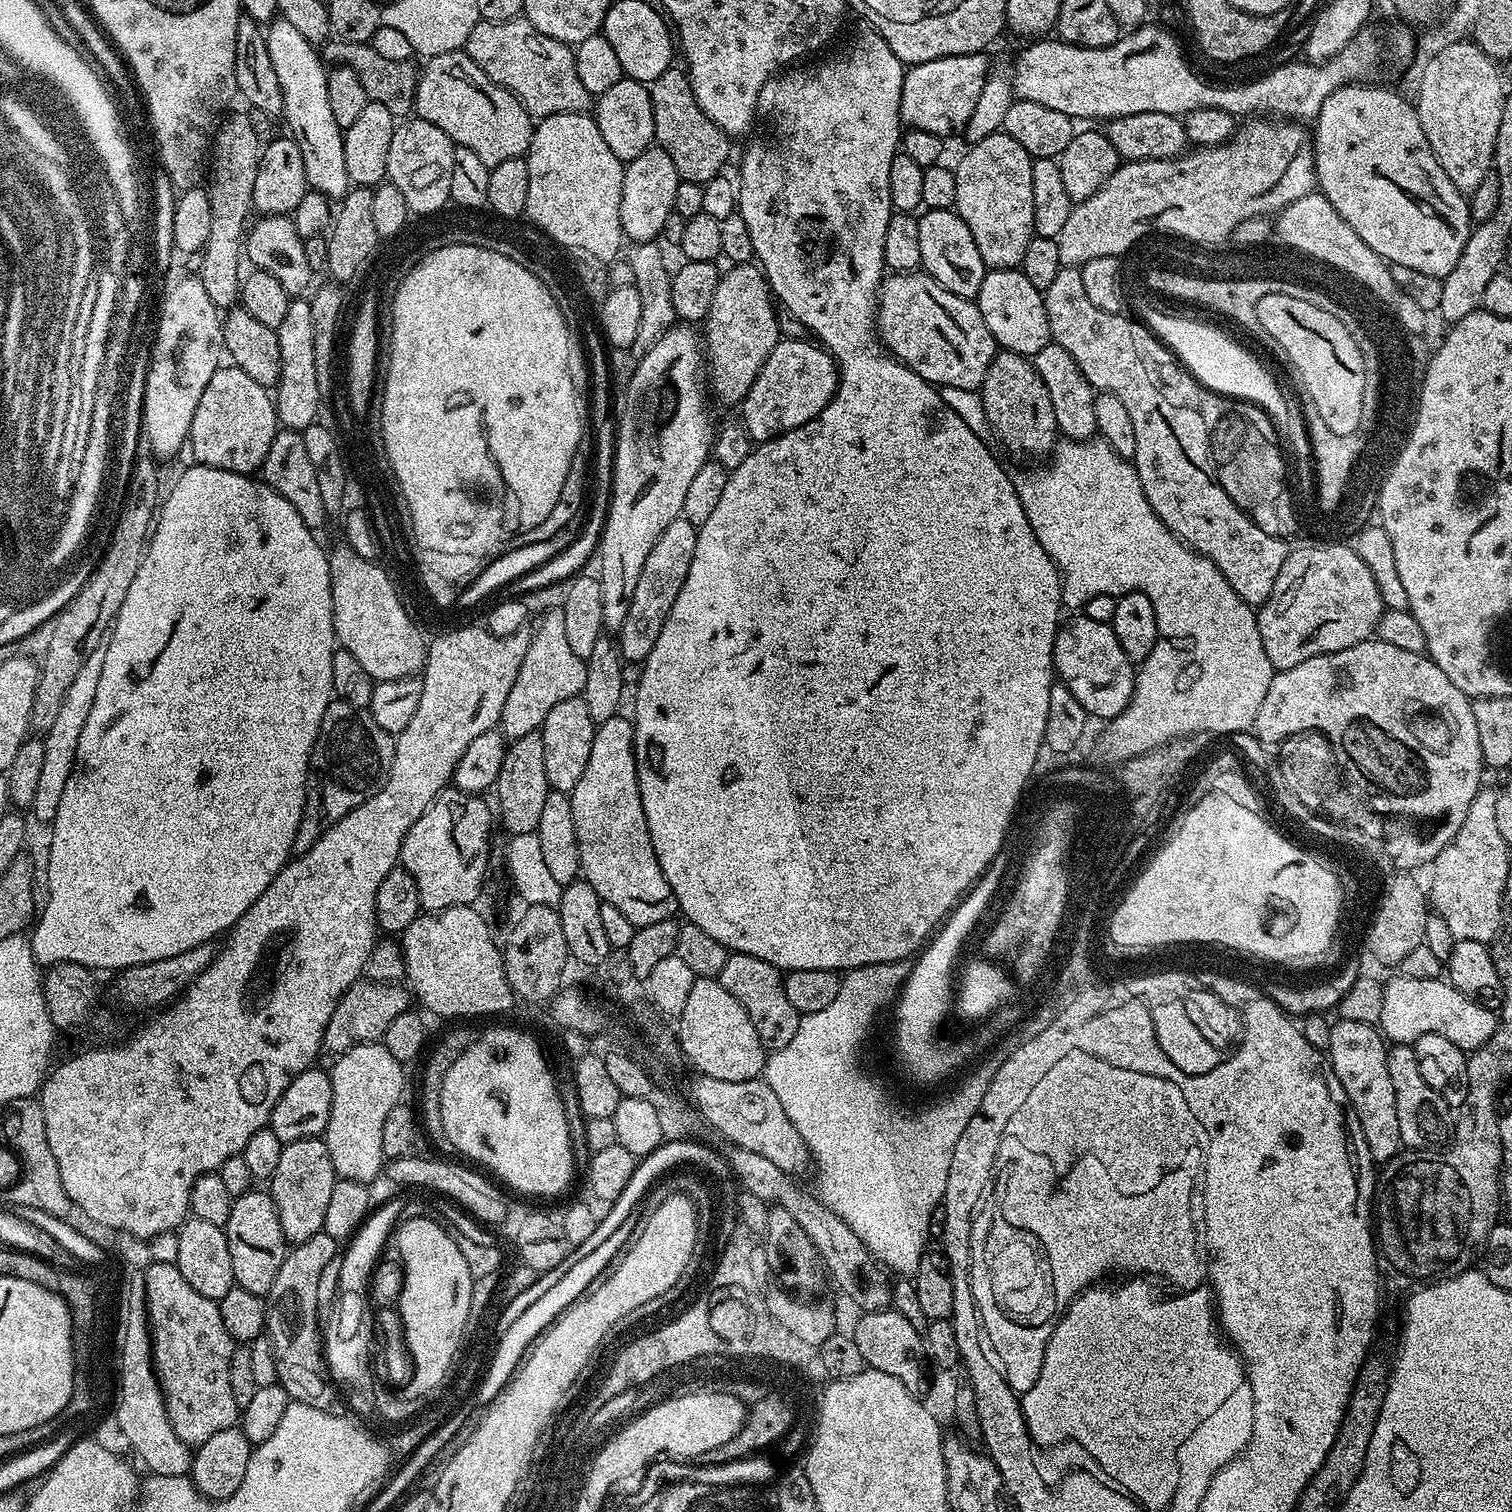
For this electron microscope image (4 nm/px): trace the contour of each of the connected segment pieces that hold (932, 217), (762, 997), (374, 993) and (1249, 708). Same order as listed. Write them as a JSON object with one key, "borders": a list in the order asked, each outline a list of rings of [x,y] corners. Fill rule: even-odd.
{"borders":[[[[954,210],[925,211],[918,219],[918,246],[923,271],[932,276],[946,290],[959,296],[975,298],[985,274],[982,254],[974,246],[970,226]],[[924,215],[924,216],[923,216]]],[[[734,952],[726,958],[726,966],[722,966],[718,979],[721,986],[734,994],[738,1006],[750,1014],[750,1022],[754,1022],[754,1030],[758,1030],[758,1038],[764,1049],[777,1052],[786,1046],[786,1042],[790,1042],[790,1038],[794,1038],[802,1013],[794,1010],[794,1006],[790,1006],[790,1001],[786,999],[781,969],[770,962],[762,962],[762,958]]],[[[367,978],[352,984],[338,1002],[334,1014],[330,1014],[330,1026],[326,1026],[324,1048],[339,1054],[348,1051],[354,1044],[370,1044],[379,1041],[384,1031],[398,1018],[398,1014],[409,1011],[410,992],[403,983],[380,984]]],[[[1064,438],[1053,447],[1050,453],[1050,461],[1045,468],[1036,468],[1033,472],[1015,473],[1014,483],[1016,493],[1022,502],[1022,510],[1026,510],[1026,522],[1030,522],[1030,530],[1034,530],[1034,538],[1046,550],[1046,554],[1056,563],[1056,569],[1060,571],[1060,598],[1065,609],[1083,609],[1088,600],[1096,595],[1108,595],[1115,598],[1125,596],[1128,592],[1141,592],[1150,598],[1150,606],[1154,606],[1154,618],[1158,622],[1158,638],[1154,642],[1154,650],[1139,665],[1136,673],[1136,685],[1132,691],[1130,702],[1126,710],[1122,710],[1120,716],[1116,716],[1116,724],[1108,728],[1108,736],[1100,740],[1100,750],[1108,752],[1122,752],[1124,756],[1132,752],[1149,750],[1151,744],[1158,743],[1160,736],[1168,736],[1177,739],[1181,730],[1191,732],[1226,732],[1233,734],[1251,729],[1256,722],[1256,715],[1262,706],[1262,698],[1266,698],[1266,690],[1270,690],[1270,682],[1274,675],[1274,669],[1270,658],[1266,658],[1266,650],[1262,650],[1262,634],[1258,634],[1258,622],[1253,605],[1246,603],[1226,582],[1224,575],[1218,570],[1213,560],[1207,560],[1205,556],[1188,547],[1183,540],[1177,540],[1170,529],[1163,524],[1152,512],[1150,502],[1140,485],[1140,479],[1135,467],[1129,461],[1121,458],[1105,440],[1099,438]]]]}

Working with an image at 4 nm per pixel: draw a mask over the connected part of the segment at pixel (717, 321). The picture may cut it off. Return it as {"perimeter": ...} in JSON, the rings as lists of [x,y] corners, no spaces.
{"perimeter":[[[752,262],[738,264],[729,269],[729,272],[725,271],[721,275],[714,290],[708,314],[702,321],[702,327],[704,327],[704,332],[702,328],[702,348],[706,353],[707,375],[708,372],[712,375],[711,395],[713,392],[724,404],[739,405],[750,390],[754,378],[758,378],[758,370],[762,370],[770,350],[774,350],[774,346],[780,343],[782,333],[780,333],[780,320],[776,317],[777,305],[774,303],[774,297],[763,271]]]}

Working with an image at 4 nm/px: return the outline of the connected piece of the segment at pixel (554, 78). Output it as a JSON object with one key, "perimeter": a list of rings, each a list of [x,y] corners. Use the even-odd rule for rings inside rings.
{"perimeter":[[[527,18],[515,20],[481,20],[470,30],[470,38],[465,42],[463,51],[483,70],[488,77],[505,88],[507,92],[520,99],[522,106],[533,118],[543,118],[562,114],[563,112],[588,112],[593,107],[594,97],[582,86],[582,78],[578,78],[575,51],[569,45],[558,42],[546,34],[542,34]]]}

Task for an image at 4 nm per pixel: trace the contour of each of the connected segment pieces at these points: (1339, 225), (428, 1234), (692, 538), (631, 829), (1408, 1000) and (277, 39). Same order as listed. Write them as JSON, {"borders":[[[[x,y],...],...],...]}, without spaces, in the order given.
{"borders":[[[[1313,190],[1294,203],[1287,204],[1275,217],[1274,232],[1277,237],[1280,235],[1282,243],[1353,276],[1354,281],[1360,284],[1365,280],[1376,280],[1376,276],[1384,276],[1390,270],[1386,261],[1374,250],[1370,250],[1362,238],[1358,238],[1354,226],[1350,226],[1350,222],[1346,222],[1346,218],[1342,218],[1334,206],[1330,206],[1324,193],[1319,190]]],[[[424,1216],[407,1220],[399,1225],[396,1237],[404,1260],[408,1260],[408,1285],[400,1295],[404,1308],[399,1314],[404,1328],[402,1339],[408,1344],[409,1354],[414,1360],[412,1371],[415,1379],[407,1391],[413,1394],[431,1388],[443,1376],[456,1346],[460,1325],[464,1323],[468,1293],[474,1290],[474,1286],[468,1283],[470,1266],[466,1266],[462,1250],[454,1246],[454,1238],[447,1227],[444,1229],[438,1221],[427,1220]]],[[[681,518],[670,522],[670,526],[662,530],[662,538],[654,542],[654,550],[650,550],[646,566],[642,566],[642,574],[638,574],[638,586],[634,590],[626,622],[622,622],[618,633],[618,651],[625,661],[642,662],[650,650],[654,650],[654,642],[670,614],[670,606],[674,606],[674,598],[678,598],[678,590],[682,590],[682,582],[686,582],[686,570],[690,570],[690,558],[694,558],[697,531],[697,525]]],[[[617,714],[597,723],[590,759],[586,761],[586,770],[582,770],[582,778],[578,778],[578,786],[574,786],[570,799],[574,834],[580,851],[580,871],[583,879],[594,886],[600,901],[622,910],[637,928],[650,922],[673,919],[678,912],[676,899],[674,890],[670,890],[670,882],[666,882],[666,874],[662,874],[662,866],[658,866],[658,854],[654,854],[654,842],[646,826],[636,773],[636,730],[629,717],[627,720],[624,714]]],[[[1393,975],[1392,981],[1384,984],[1382,1010],[1378,1023],[1385,1041],[1392,1044],[1415,1045],[1422,1034],[1442,1034],[1454,1042],[1464,1053],[1471,1054],[1488,1043],[1492,1030],[1498,1023],[1495,1011],[1483,1008],[1483,1003],[1459,992],[1447,979],[1419,980]]],[[[273,19],[267,25],[266,35],[270,63],[274,65],[274,74],[278,74],[278,86],[282,86],[282,120],[290,136],[301,148],[307,187],[329,198],[343,197],[350,187],[346,174],[344,133],[338,122],[334,122],[334,114],[330,110],[330,98],[326,94],[328,74],[325,61],[321,53],[310,42],[306,42],[306,38],[302,38],[302,33],[284,19]]]]}

